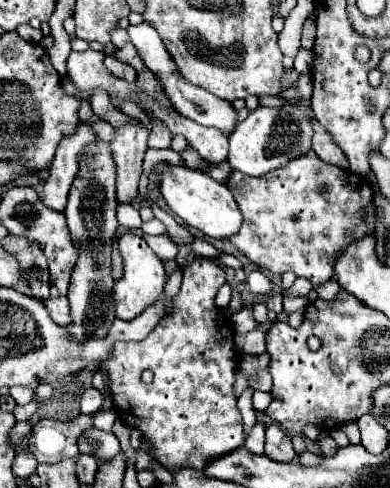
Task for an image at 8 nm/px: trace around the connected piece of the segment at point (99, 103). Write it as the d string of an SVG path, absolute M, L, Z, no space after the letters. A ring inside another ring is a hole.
M101 88L95 90L95 94L91 96L91 108L93 108L93 112L95 112L101 120L109 122L111 126L121 126L123 122L129 120L129 116L125 116L125 114L119 112L115 106L111 106L107 92L101 90Z

